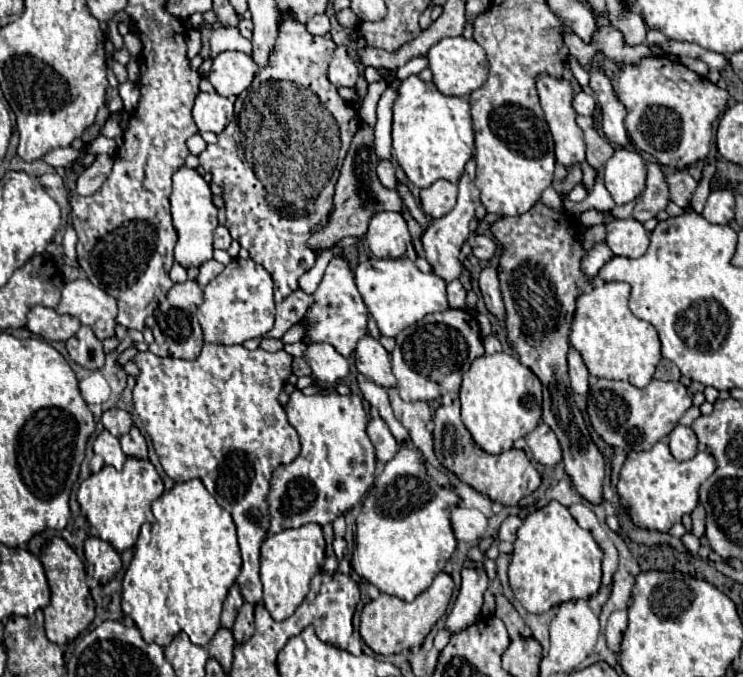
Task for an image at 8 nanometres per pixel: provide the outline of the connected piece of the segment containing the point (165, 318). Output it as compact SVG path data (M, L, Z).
M186 280L182 284L174 284L166 296L164 302L160 302L156 312L156 322L164 334L164 340L168 344L170 356L184 358L184 360L196 360L200 356L200 350L204 346L204 334L198 322L198 306L202 304L202 288L194 280Z

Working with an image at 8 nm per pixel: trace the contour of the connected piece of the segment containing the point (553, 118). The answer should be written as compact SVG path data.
M540 74L540 76L536 76L536 90L540 96L544 118L548 122L550 132L552 132L552 138L554 138L556 160L562 166L572 166L574 162L582 162L584 160L584 142L582 142L582 130L576 124L576 112L572 108L574 90L572 90L570 82L564 78L554 78L550 74Z

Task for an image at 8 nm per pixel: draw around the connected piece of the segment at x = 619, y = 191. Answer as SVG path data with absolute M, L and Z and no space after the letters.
M618 148L604 166L604 184L618 206L640 196L646 188L646 162L642 154Z

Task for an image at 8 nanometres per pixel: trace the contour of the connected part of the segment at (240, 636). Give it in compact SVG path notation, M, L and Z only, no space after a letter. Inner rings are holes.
M244 602L242 608L238 610L238 616L236 616L236 622L234 622L234 628L232 628L236 644L248 640L254 634L254 606L256 604Z

